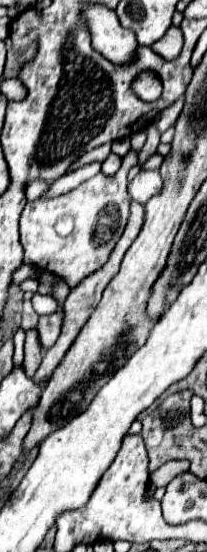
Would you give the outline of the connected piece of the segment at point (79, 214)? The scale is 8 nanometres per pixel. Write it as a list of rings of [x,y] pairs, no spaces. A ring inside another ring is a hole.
[[[129,150],[123,158],[119,172],[113,178],[103,174],[93,176],[69,194],[53,200],[27,202],[21,214],[21,246],[25,250],[25,264],[35,266],[41,272],[59,274],[69,288],[75,288],[79,280],[99,270],[111,256],[119,236],[129,218],[129,194],[127,194],[127,172],[137,164],[137,152]],[[69,214],[73,218],[73,232],[59,236],[55,224],[59,218]]]

